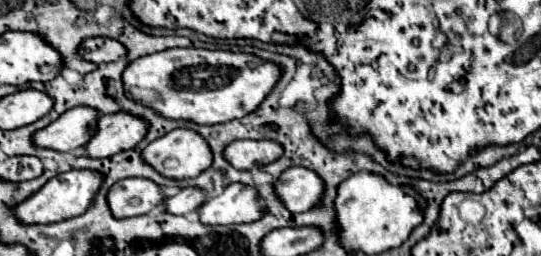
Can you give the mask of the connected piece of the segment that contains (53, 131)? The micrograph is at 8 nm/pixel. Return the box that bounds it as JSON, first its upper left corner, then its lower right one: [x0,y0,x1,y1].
[31,109,99,153]

